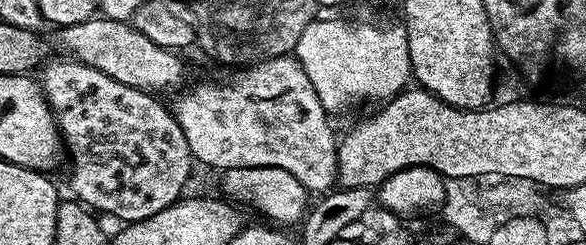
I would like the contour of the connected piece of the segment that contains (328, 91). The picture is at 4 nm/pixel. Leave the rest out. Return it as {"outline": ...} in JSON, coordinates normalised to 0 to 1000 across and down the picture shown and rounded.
{"outline":[[[541,73],[520,106],[503,212],[524,229],[520,273],[548,433],[561,465],[599,441],[618,408],[659,416],[679,392],[703,322],[693,94],[590,98],[585,82]]]}

